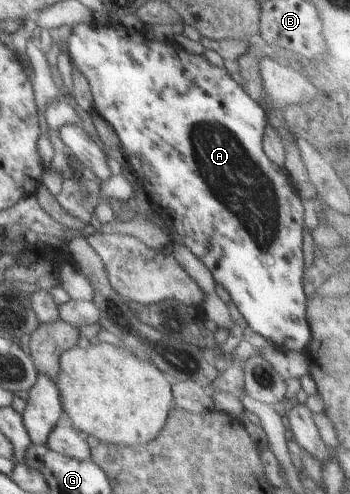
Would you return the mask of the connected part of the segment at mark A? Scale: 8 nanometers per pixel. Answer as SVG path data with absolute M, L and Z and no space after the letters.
M79 23L71 27L72 33L67 41L67 53L69 53L71 62L86 77L94 99L94 108L112 125L118 135L120 145L122 145L120 151L141 180L143 188L151 198L152 206L180 236L186 249L190 249L208 267L215 283L224 289L227 298L231 298L236 303L236 307L252 330L260 333L268 342L278 347L282 346L295 352L304 351L311 341L311 327L307 318L308 298L302 288L304 278L308 275L304 269L302 251L305 209L300 196L296 189L293 189L291 180L288 178L290 173L272 163L264 153L262 138L268 122L263 107L244 91L242 85L232 78L231 73L225 67L212 65L204 55L187 51L174 40L149 39L134 29L126 29L122 25L113 23L104 26L91 24Z

